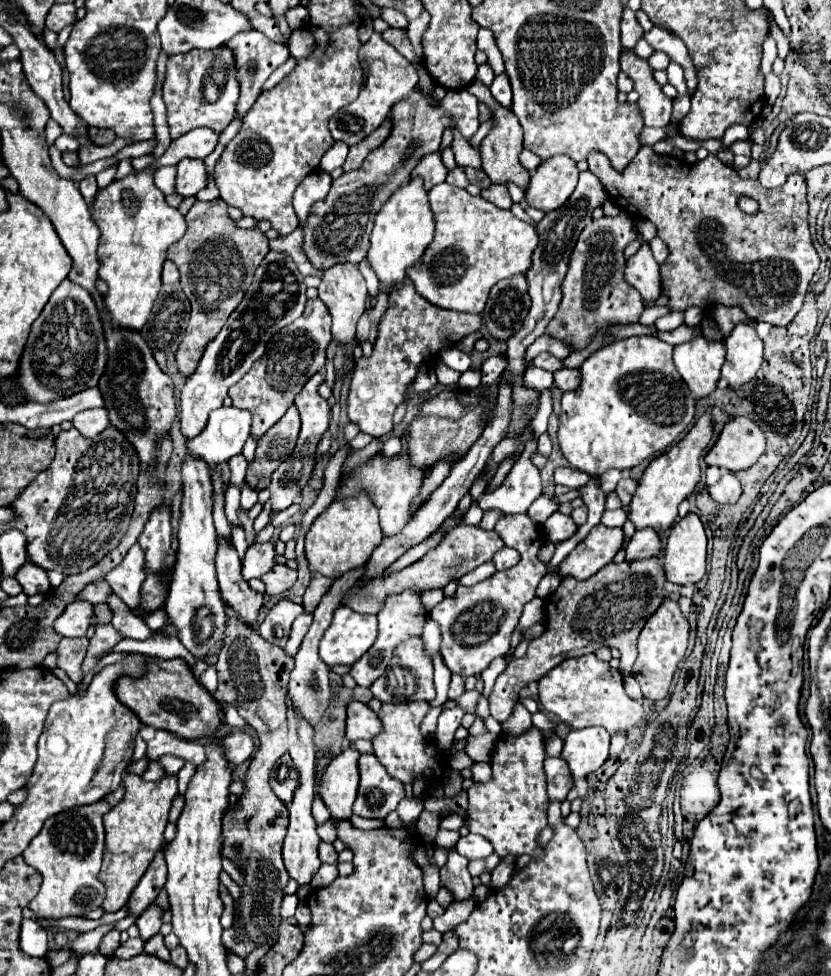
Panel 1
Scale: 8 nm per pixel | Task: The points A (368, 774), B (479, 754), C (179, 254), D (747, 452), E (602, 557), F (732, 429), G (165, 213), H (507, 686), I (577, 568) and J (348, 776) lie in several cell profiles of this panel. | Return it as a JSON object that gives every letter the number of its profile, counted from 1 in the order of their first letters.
{"A":1,"B":2,"C":3,"D":4,"E":5,"F":4,"G":6,"H":7,"I":5,"J":8}

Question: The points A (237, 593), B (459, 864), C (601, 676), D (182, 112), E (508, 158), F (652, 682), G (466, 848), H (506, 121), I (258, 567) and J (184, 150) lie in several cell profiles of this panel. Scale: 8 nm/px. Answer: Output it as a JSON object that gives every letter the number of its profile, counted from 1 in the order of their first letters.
{"A":1,"B":2,"C":3,"D":4,"E":5,"F":6,"G":7,"H":5,"I":8,"J":9}

